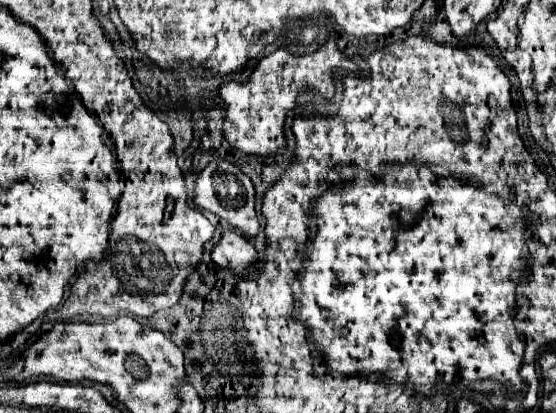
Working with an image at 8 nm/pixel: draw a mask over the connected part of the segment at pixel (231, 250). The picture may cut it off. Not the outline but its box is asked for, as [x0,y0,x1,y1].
[212,231,258,275]

